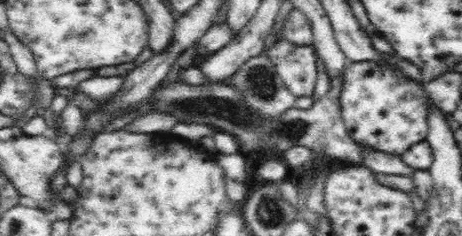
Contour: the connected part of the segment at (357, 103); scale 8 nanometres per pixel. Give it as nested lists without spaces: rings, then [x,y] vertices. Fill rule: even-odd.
[[[376,62],[349,63],[343,73],[341,117],[346,132],[357,143],[402,157],[412,145],[426,139],[430,99],[424,85]]]

